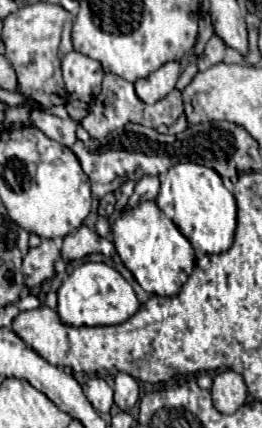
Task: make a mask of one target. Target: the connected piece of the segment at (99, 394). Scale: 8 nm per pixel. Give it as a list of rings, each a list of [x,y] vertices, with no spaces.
[[[89,378],[83,384],[83,392],[87,396],[87,400],[93,404],[93,408],[97,412],[109,412],[113,406],[113,390],[109,388],[109,384],[103,378]]]

